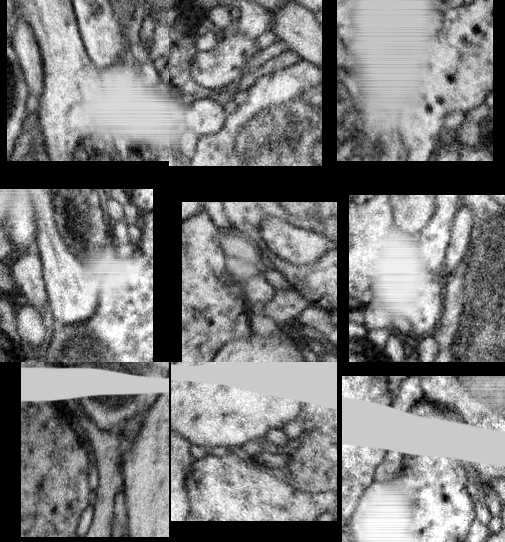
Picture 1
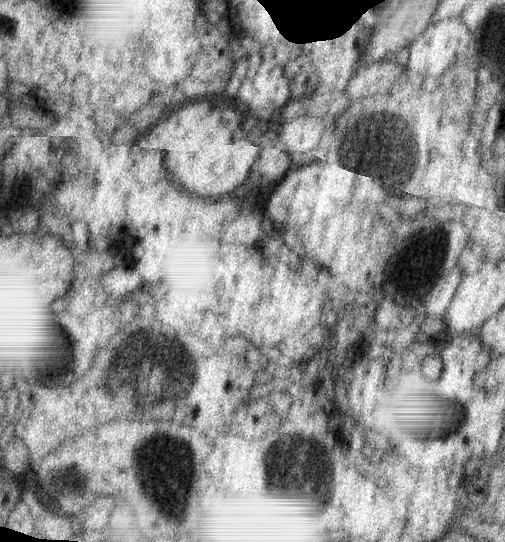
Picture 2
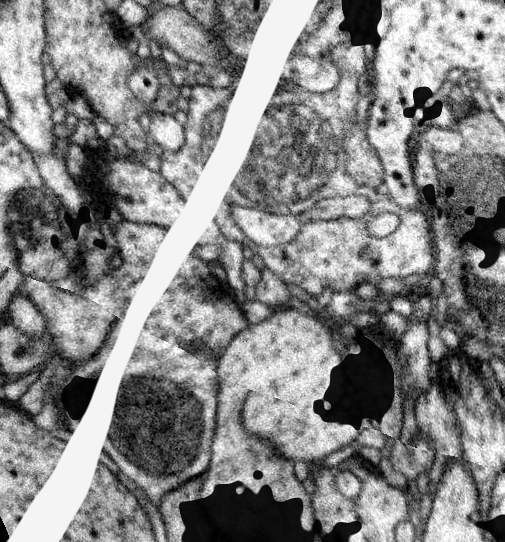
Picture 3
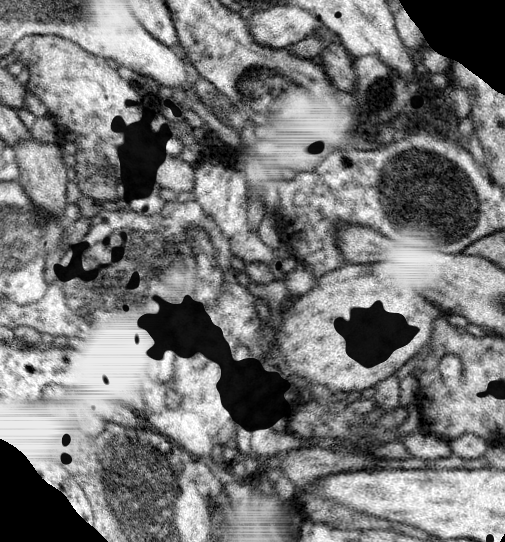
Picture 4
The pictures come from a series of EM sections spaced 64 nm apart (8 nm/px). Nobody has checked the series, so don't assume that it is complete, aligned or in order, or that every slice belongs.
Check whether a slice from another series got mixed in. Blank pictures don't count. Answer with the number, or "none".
2

